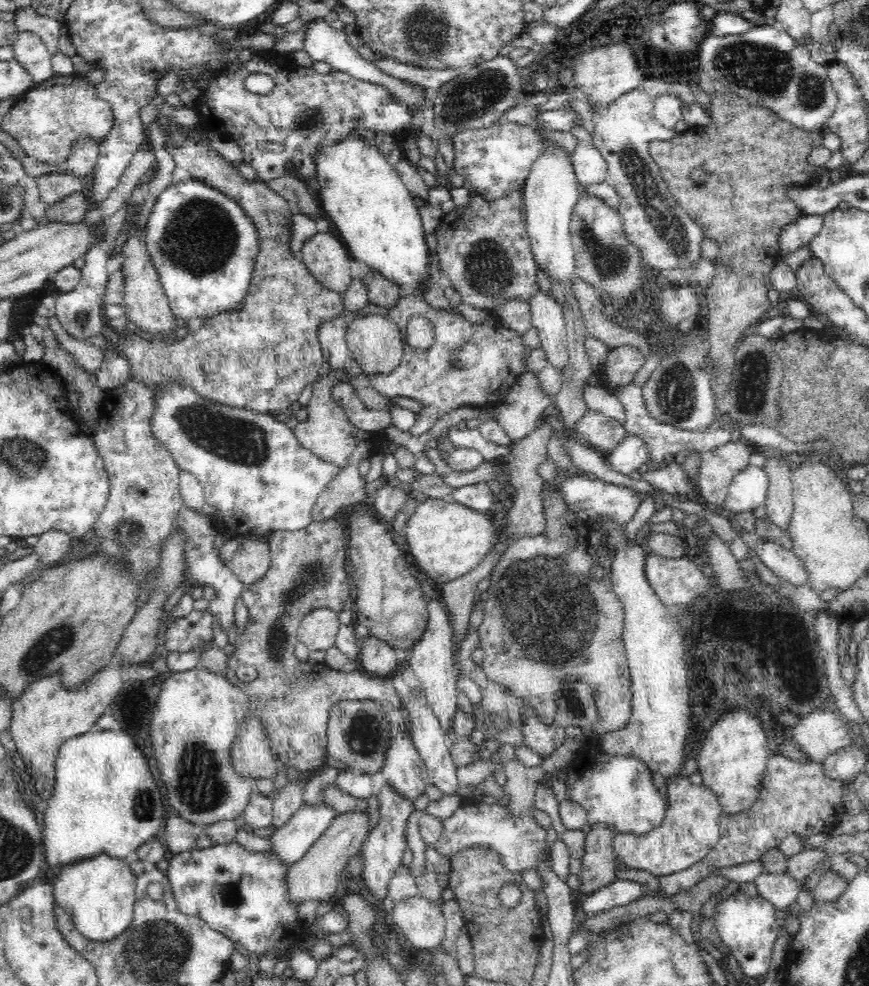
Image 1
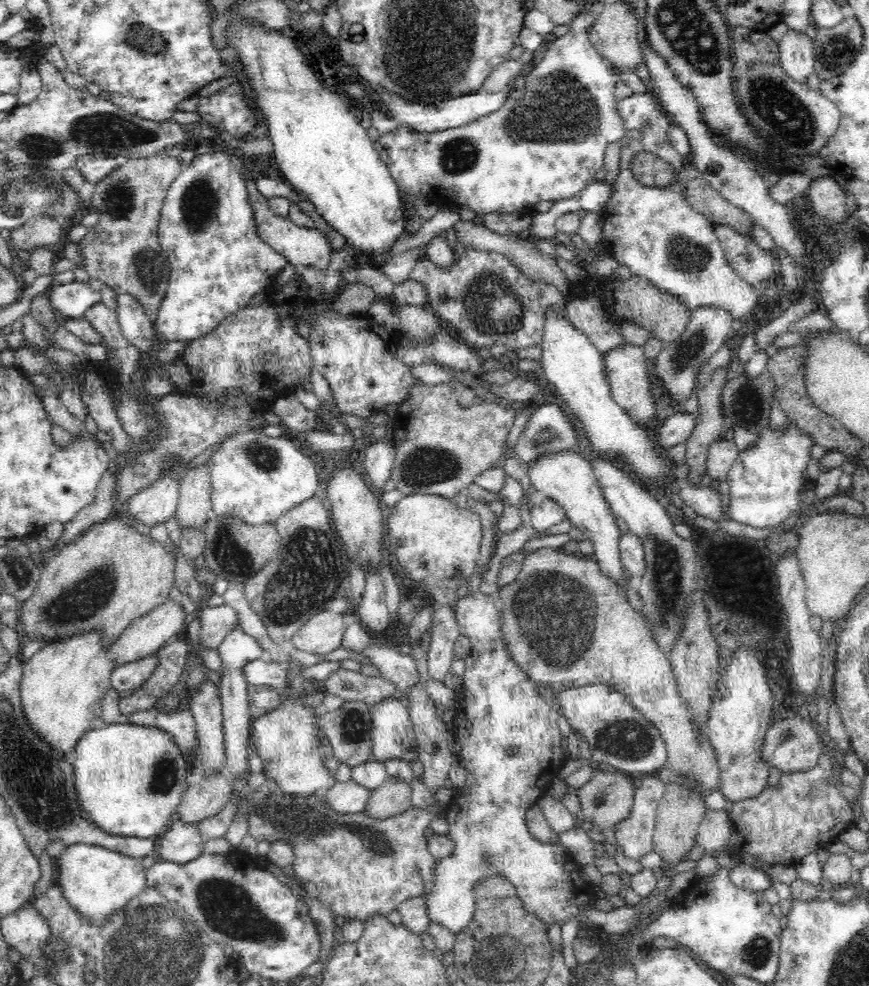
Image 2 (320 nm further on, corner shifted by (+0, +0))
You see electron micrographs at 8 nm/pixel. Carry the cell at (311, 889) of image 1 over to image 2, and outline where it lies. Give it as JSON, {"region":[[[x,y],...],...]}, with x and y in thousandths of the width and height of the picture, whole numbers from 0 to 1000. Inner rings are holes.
{"region":[[[446,788],[423,809],[419,825],[430,831],[446,830],[474,818],[474,800],[463,791]]]}

